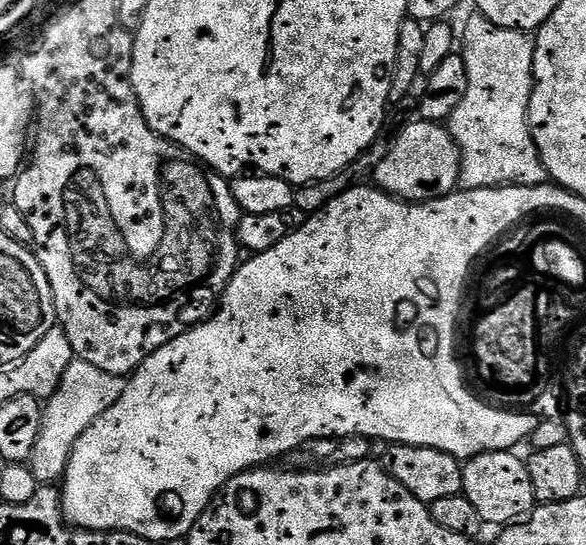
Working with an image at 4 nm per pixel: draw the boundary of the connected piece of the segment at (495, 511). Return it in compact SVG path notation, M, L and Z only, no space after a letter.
M485 451L468 460L463 467L463 493L467 501L479 509L479 517L483 517L487 525L518 522L526 518L535 506L529 464L513 451Z

